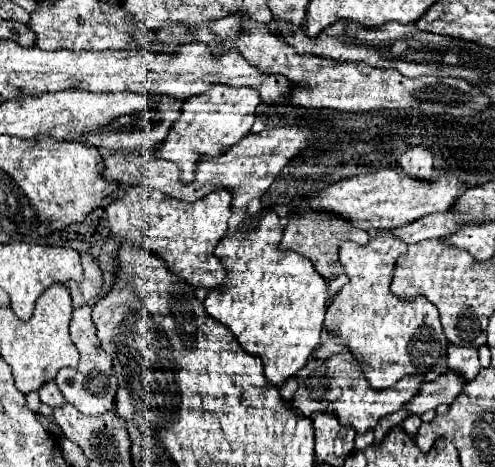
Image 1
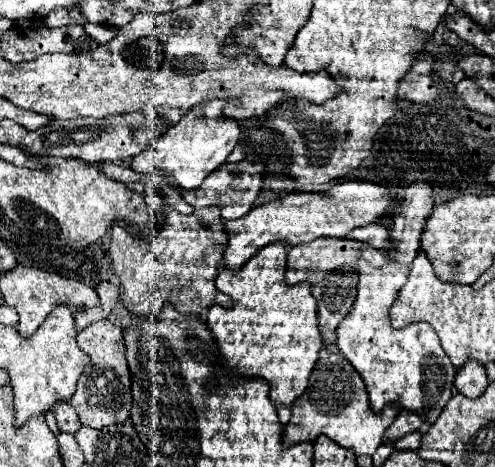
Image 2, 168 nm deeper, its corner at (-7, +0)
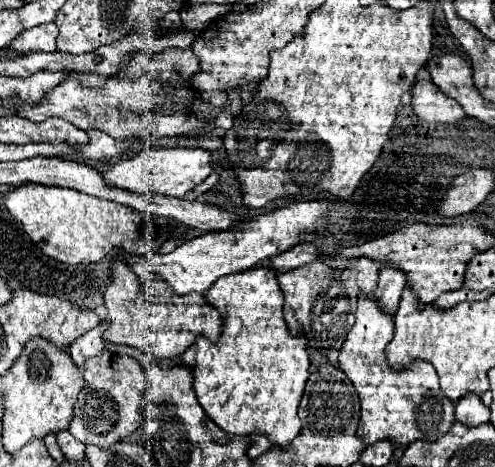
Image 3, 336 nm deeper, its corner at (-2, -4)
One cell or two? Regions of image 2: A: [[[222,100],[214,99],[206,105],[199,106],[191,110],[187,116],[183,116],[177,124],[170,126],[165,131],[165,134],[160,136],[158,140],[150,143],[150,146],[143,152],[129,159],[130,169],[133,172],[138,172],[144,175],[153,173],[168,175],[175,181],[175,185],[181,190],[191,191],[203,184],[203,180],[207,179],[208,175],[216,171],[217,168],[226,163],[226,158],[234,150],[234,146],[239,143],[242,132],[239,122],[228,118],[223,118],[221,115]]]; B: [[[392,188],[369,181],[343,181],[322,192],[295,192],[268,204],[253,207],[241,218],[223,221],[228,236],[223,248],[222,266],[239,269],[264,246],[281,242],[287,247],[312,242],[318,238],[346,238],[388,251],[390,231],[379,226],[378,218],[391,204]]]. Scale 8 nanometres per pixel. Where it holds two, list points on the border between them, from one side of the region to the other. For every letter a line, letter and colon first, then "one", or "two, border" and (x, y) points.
A: one
B: two, border (376, 223), (372, 222), (356, 227), (342, 236)

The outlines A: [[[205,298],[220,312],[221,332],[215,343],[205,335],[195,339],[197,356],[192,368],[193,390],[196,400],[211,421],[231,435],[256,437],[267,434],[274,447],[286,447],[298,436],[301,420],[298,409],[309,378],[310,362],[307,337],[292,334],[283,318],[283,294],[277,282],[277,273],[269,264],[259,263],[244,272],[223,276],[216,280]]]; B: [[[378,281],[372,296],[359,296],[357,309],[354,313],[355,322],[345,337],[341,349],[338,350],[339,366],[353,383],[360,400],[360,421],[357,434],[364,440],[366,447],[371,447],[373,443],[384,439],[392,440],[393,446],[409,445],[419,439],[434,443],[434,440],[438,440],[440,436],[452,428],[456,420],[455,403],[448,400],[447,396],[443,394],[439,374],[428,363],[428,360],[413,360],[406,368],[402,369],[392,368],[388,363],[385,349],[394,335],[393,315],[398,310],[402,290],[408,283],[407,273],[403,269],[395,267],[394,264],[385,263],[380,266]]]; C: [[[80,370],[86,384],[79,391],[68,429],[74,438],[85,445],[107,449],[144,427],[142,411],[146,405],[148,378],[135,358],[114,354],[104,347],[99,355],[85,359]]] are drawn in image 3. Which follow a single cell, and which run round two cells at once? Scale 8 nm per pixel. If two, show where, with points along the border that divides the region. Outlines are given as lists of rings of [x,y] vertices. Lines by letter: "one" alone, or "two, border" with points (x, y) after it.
A: one
B: two, border (373, 295), (379, 306), (392, 315)
C: one

